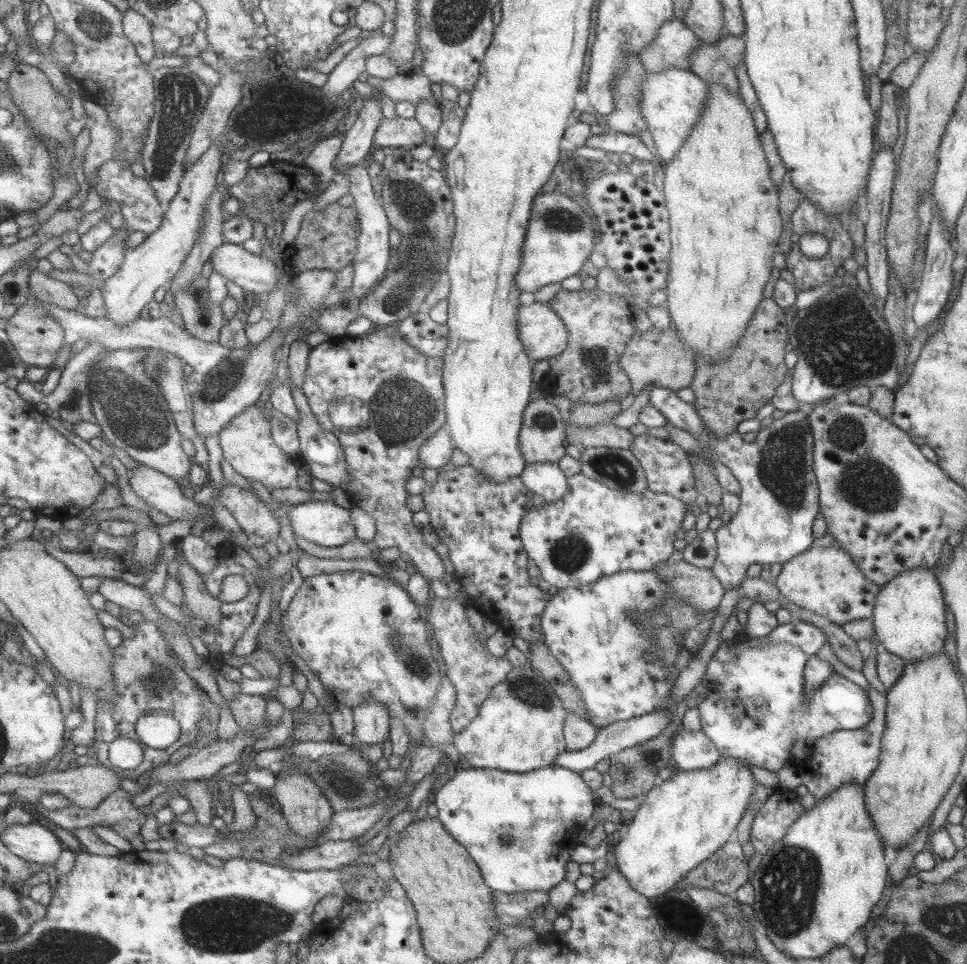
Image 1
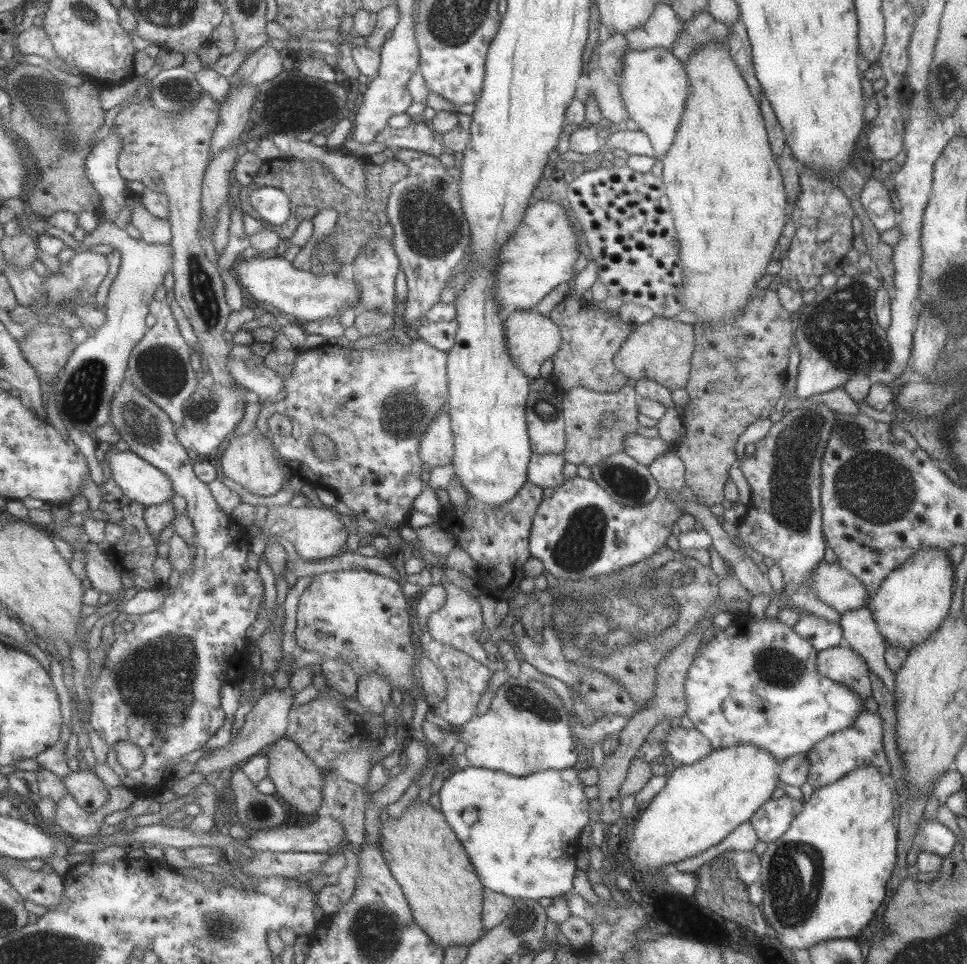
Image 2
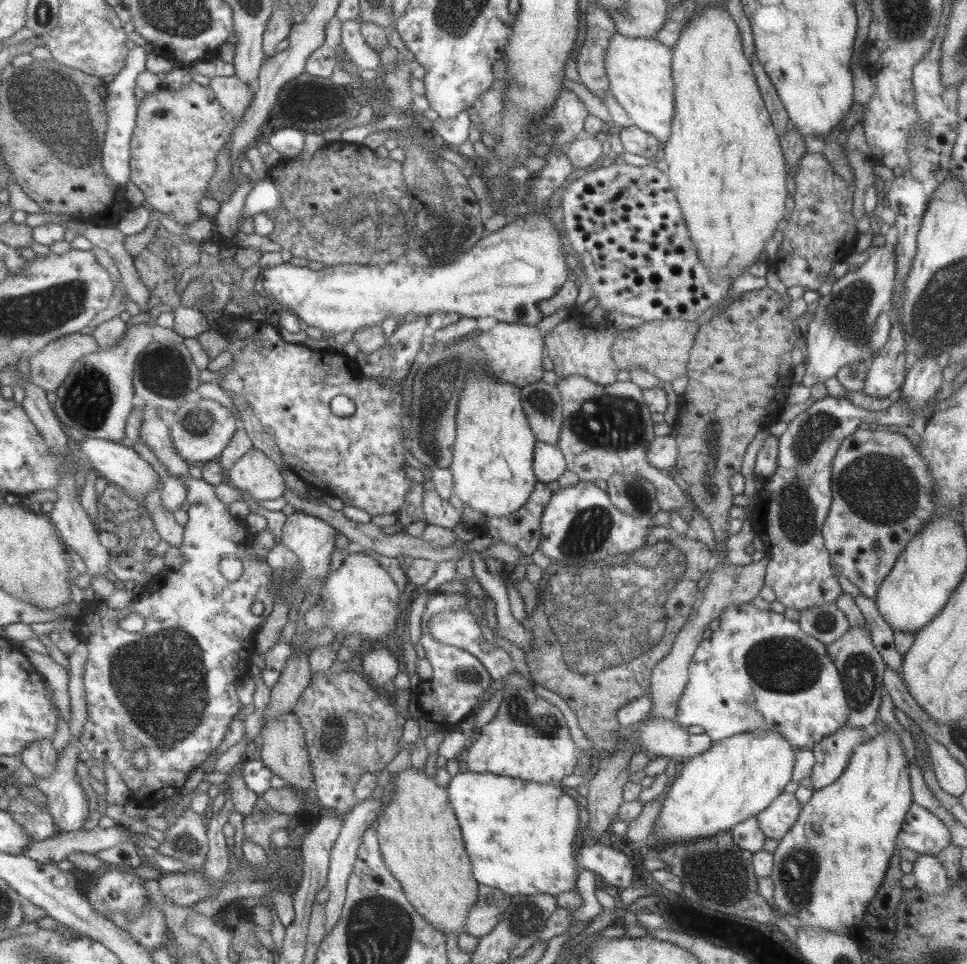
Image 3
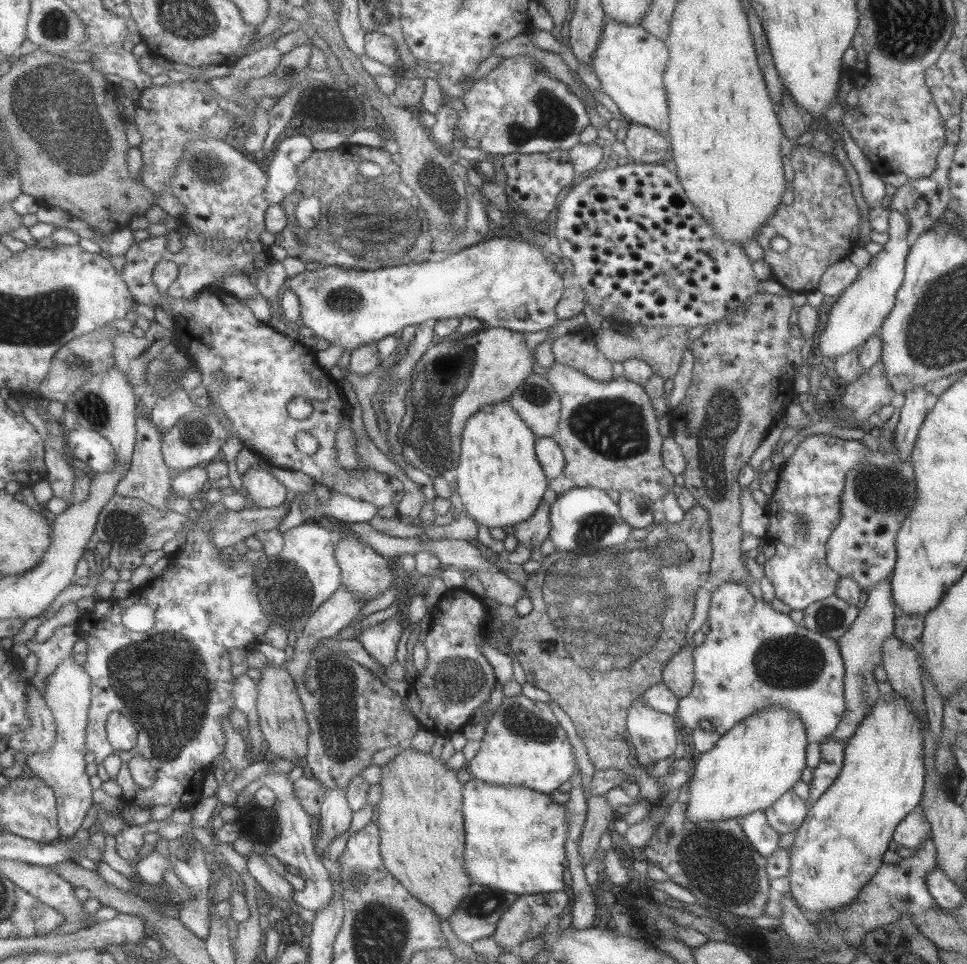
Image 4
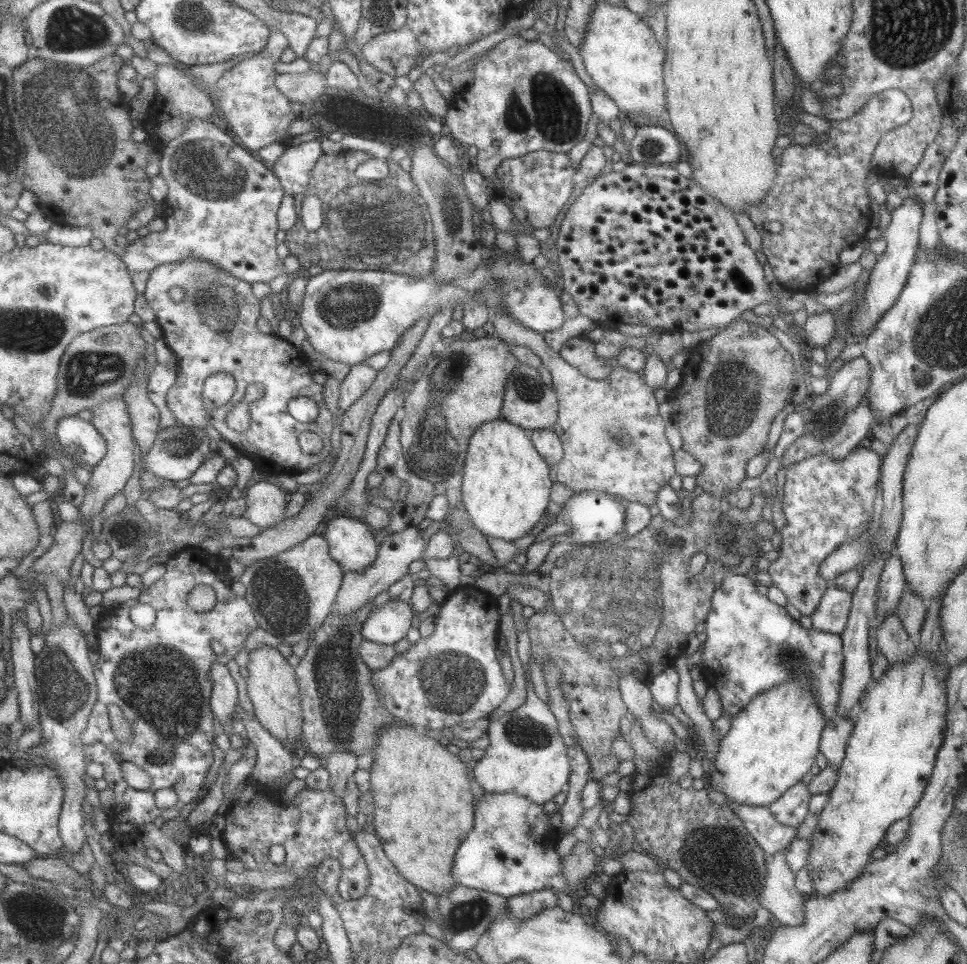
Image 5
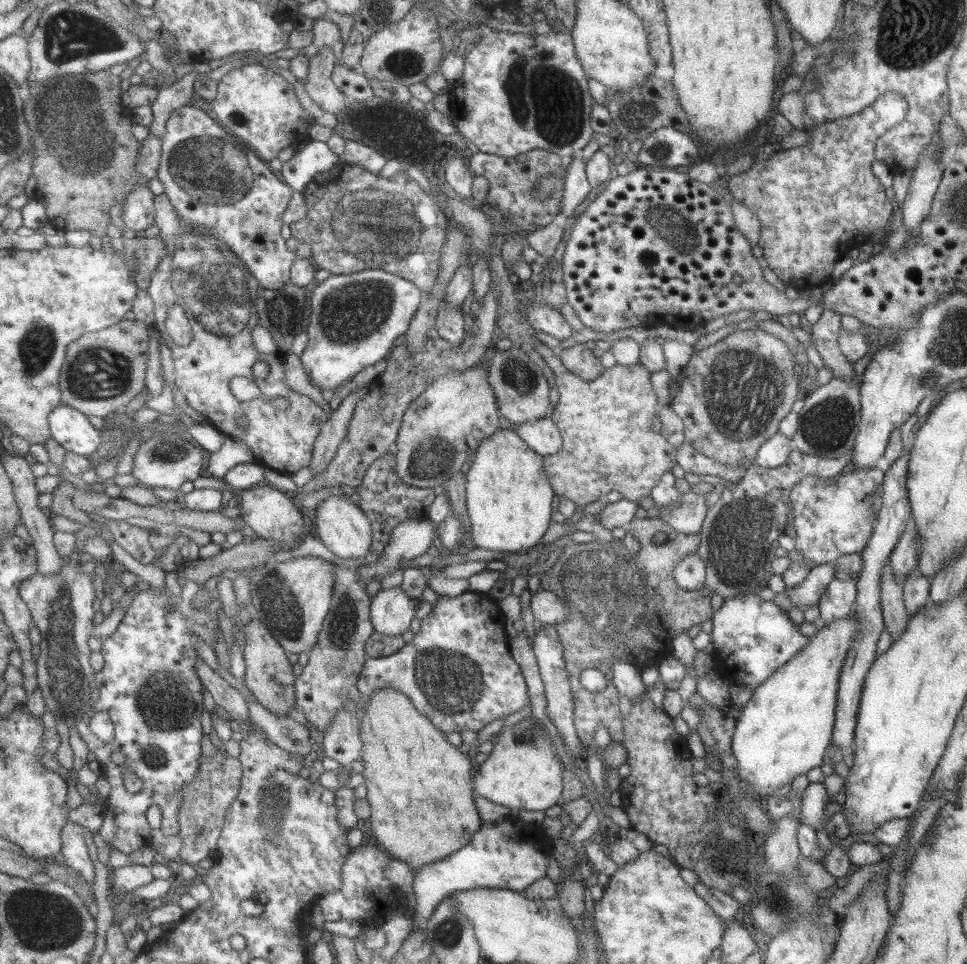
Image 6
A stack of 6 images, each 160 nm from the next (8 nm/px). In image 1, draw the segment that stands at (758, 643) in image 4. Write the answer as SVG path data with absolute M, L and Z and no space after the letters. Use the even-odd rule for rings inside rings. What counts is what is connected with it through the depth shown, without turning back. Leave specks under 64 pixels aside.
M737 637L719 644L717 651L713 652L713 656L708 660L700 680L700 684L707 691L696 708L701 721L700 730L715 745L720 757L738 758L746 764L775 773L791 759L789 750L795 741L804 739L808 742L809 739L814 740L835 730L863 728L871 720L873 710L869 706L868 694L838 673L831 673L821 686L812 690L809 695L803 695L803 667L806 659L806 654L793 645L784 643L765 643L759 648L747 647L745 643L741 645Z

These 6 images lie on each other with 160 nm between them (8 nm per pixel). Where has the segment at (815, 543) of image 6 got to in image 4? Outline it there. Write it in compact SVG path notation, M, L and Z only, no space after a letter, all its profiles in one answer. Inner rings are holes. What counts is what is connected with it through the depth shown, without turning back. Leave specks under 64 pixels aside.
M825 434L807 435L795 446L791 456L781 466L778 473L778 483L775 494L771 495L764 510L768 518L767 532L764 538L775 546L771 559L763 564L764 578L771 582L775 599L785 603L791 610L801 610L817 603L819 600L834 595L839 576L829 569L825 553L827 537L831 529L839 522L839 495L843 486L845 473L858 465L862 454L867 450L859 440L844 440Z

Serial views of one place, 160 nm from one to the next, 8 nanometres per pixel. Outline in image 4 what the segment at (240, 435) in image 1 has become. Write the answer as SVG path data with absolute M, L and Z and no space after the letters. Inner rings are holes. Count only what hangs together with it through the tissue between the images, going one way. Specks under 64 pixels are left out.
M249 467L241 475L243 489L251 496L254 506L271 508L287 504L289 489L277 476L261 467Z

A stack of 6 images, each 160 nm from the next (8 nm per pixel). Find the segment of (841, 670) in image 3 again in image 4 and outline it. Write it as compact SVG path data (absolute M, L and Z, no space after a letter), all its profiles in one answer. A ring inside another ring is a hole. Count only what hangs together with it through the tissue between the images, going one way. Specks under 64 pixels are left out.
M887 577L886 580L875 584L875 587L867 592L865 606L859 608L857 618L837 641L837 649L839 649L844 666L845 711L837 723L836 729L823 741L827 739L847 740L853 736L859 723L880 700L877 681L873 677L873 668L882 666L881 643L893 633L894 618L898 613L897 607L893 605L893 599L891 599L889 583L891 583L891 578Z

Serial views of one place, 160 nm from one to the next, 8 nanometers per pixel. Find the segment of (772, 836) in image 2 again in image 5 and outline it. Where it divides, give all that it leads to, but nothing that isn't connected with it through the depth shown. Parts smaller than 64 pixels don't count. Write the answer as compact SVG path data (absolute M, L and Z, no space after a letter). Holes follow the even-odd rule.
M801 781L790 786L777 800L768 805L773 818L785 826L796 828L808 813L809 791Z

